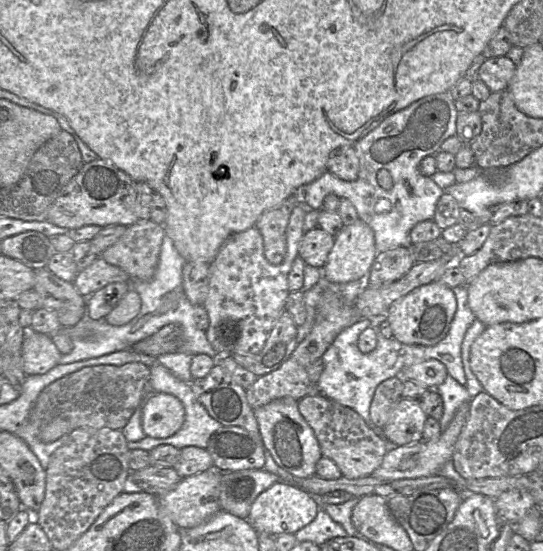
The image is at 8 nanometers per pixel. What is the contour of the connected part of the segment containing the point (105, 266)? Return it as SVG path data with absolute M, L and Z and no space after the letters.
M98 256L91 265L77 273L73 284L83 297L90 297L110 283L129 281L130 276L123 269Z

